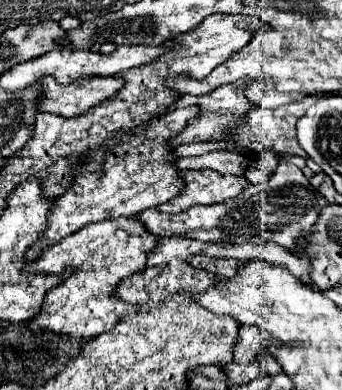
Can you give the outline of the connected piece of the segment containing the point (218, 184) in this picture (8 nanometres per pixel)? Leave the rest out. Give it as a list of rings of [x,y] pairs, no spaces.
[[[186,170],[186,188],[174,200],[160,204],[162,212],[184,212],[196,204],[222,204],[236,198],[250,182],[244,176],[220,174],[214,170]]]

